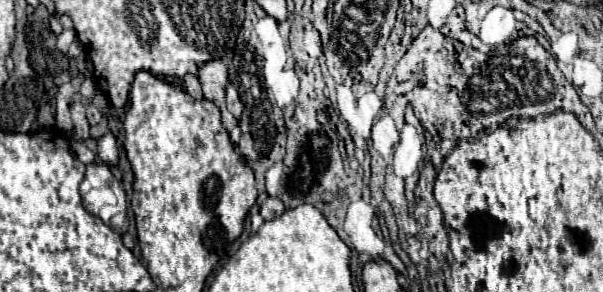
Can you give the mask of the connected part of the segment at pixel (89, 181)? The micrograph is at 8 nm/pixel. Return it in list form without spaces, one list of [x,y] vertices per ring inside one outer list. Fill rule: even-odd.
[[[88,164],[84,180],[80,184],[80,194],[86,194],[92,188],[104,188],[104,186],[108,186],[106,182],[110,182],[110,180],[114,180],[114,176],[112,176],[108,164]]]

